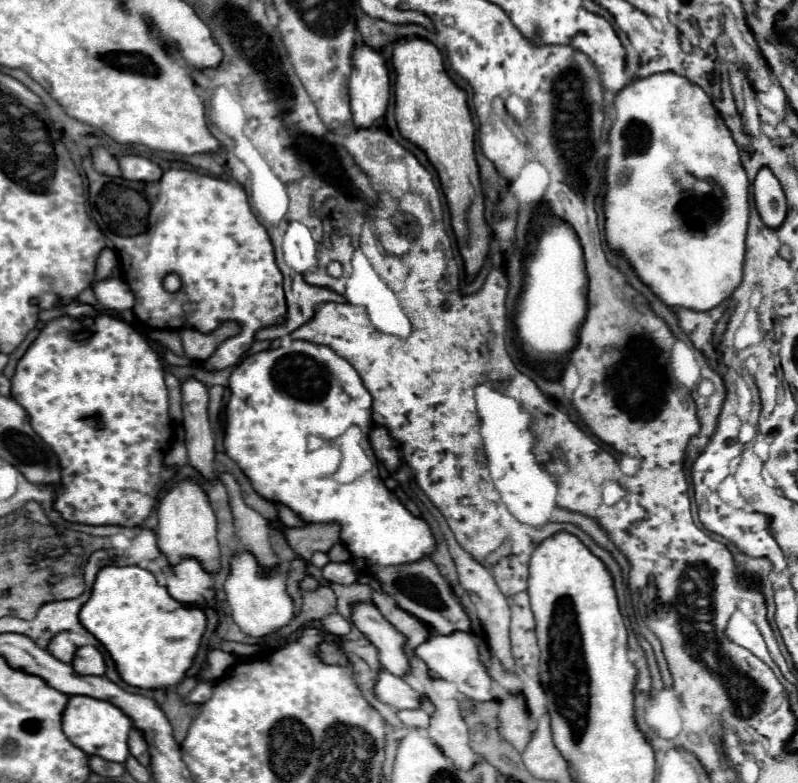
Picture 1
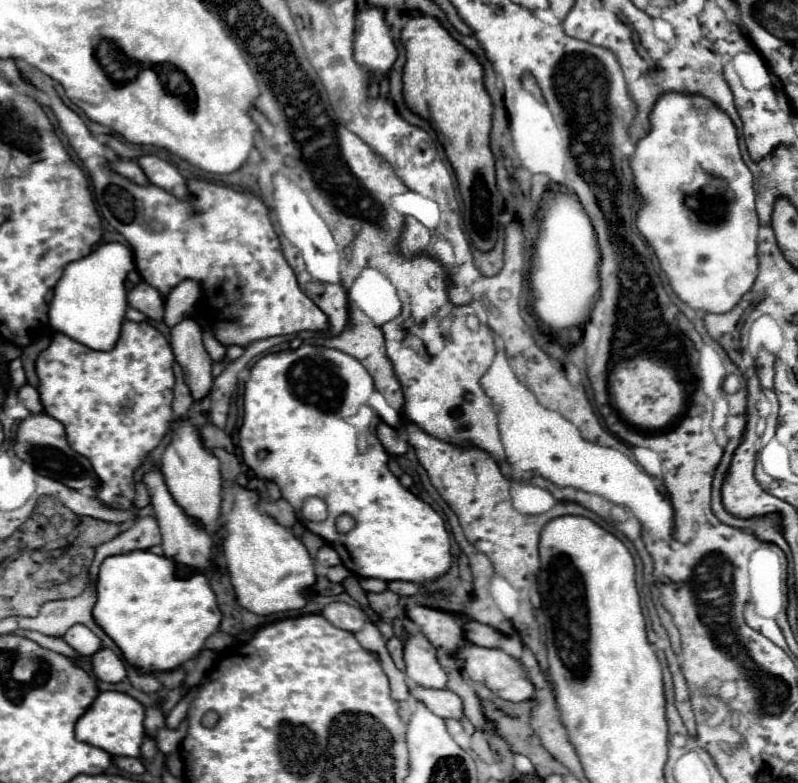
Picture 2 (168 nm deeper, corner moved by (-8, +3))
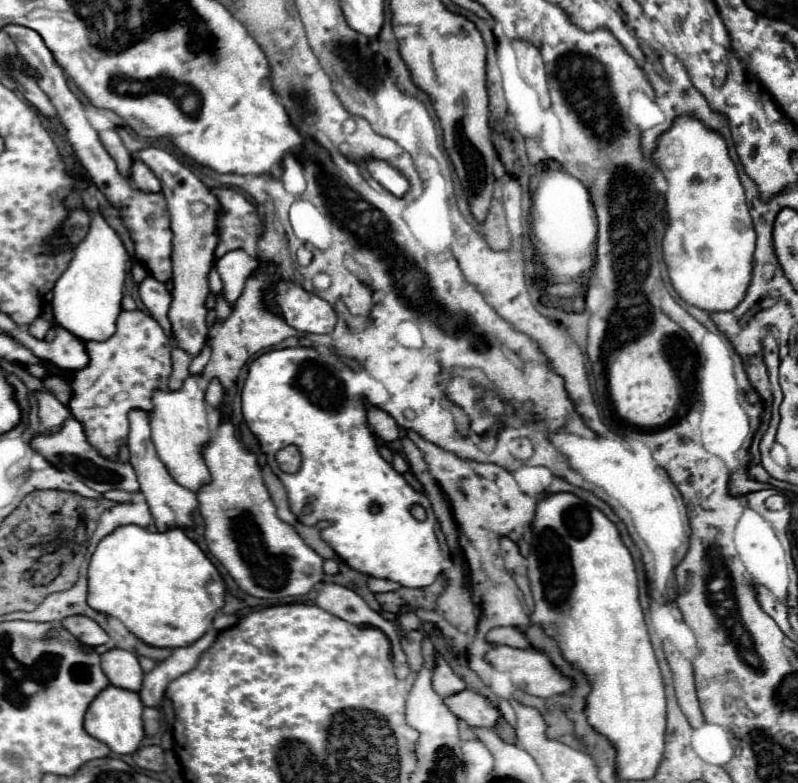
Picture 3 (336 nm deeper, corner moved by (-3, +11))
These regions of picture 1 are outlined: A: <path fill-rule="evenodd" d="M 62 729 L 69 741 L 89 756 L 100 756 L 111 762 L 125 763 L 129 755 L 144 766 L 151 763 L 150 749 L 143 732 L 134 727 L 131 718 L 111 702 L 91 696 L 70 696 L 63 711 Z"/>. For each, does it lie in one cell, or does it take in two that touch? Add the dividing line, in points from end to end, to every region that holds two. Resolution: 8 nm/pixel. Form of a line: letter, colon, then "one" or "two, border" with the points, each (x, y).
A: two, border (134, 727), (127, 736), (130, 754)

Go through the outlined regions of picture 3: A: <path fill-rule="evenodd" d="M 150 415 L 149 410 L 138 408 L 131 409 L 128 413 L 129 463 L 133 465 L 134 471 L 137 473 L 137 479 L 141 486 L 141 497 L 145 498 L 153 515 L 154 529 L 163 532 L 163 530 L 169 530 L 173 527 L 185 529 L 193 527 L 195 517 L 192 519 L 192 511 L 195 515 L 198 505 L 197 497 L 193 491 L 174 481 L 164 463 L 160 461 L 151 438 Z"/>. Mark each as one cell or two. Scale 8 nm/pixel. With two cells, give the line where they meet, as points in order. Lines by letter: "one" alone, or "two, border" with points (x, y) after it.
A: one

